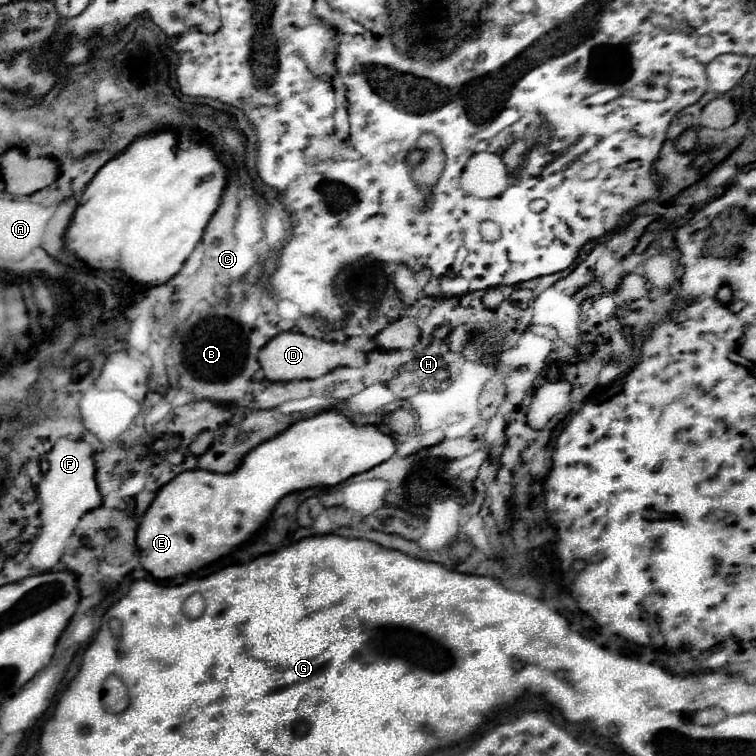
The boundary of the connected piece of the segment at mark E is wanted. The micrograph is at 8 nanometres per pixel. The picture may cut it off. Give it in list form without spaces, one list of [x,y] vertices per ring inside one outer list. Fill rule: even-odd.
[[[327,410],[259,444],[231,474],[181,472],[157,492],[139,524],[139,564],[157,580],[195,572],[247,542],[265,526],[283,496],[321,486],[319,482],[339,484],[385,462],[395,450],[395,440],[381,434],[375,426],[355,426],[343,414]]]

